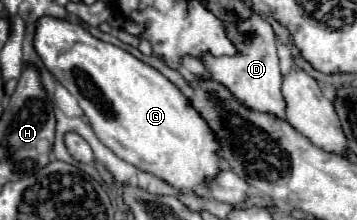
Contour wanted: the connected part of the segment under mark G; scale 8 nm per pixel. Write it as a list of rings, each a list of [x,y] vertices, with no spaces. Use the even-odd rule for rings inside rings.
[[[43,16],[37,20],[33,46],[45,68],[53,76],[57,76],[57,82],[63,84],[77,98],[95,136],[119,158],[137,166],[139,170],[167,180],[179,190],[207,186],[207,182],[213,180],[213,176],[219,172],[219,142],[215,134],[211,132],[207,122],[203,122],[203,118],[189,106],[187,98],[177,90],[177,86],[171,84],[161,72],[137,60],[127,50],[121,50],[109,42],[91,36],[81,24],[53,16]]]

